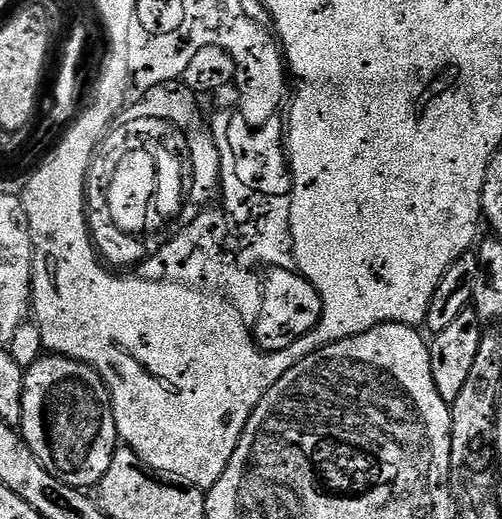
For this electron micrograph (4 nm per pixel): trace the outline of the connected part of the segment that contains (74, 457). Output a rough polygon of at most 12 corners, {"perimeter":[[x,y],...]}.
{"perimeter":[[41,355],[18,432],[62,483],[91,490],[118,447],[94,367]]}

